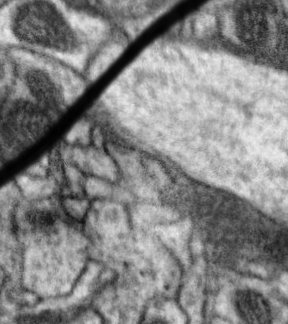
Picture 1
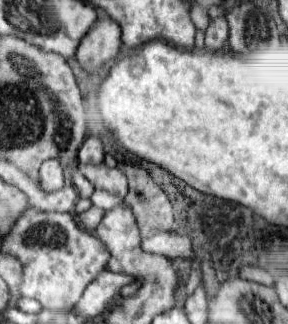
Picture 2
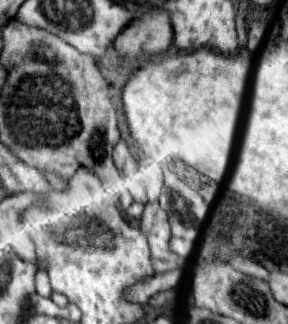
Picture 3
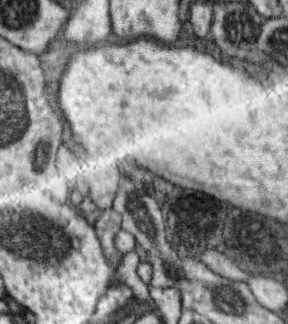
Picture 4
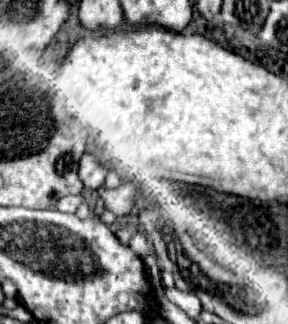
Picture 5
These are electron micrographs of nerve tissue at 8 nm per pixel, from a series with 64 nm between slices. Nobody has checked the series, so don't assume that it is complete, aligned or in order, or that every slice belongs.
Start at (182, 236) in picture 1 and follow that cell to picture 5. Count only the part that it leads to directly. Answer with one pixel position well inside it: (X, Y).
(140, 244)

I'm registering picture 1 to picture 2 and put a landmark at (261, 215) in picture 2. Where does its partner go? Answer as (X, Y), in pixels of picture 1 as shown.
(256, 209)

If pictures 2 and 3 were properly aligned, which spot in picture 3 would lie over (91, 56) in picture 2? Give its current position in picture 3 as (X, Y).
(129, 58)

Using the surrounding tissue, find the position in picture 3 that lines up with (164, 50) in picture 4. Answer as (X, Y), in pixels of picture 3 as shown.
(225, 57)

